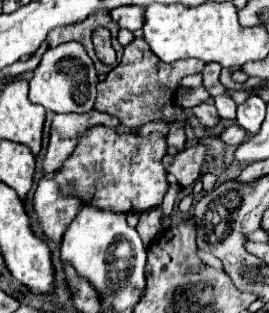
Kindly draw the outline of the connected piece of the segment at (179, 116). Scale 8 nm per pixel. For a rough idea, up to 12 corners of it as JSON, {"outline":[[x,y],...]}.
{"outline":[[142,37],[98,83],[96,111],[126,127],[170,125],[186,147],[188,115],[176,103],[180,79],[200,59],[160,63]]}

